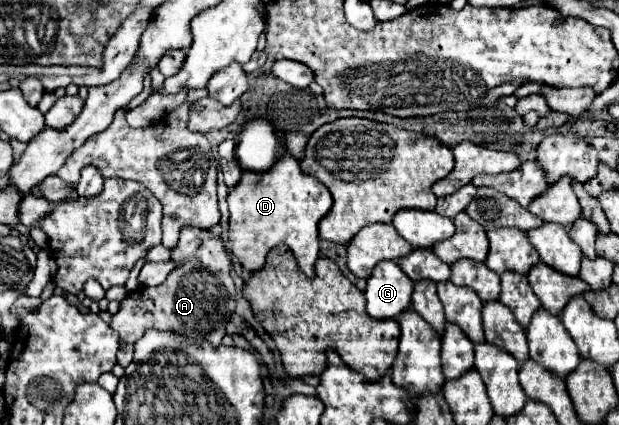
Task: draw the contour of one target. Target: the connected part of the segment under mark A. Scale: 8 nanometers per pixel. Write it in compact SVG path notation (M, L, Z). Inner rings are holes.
M187 226L183 228L179 244L171 250L171 254L175 260L183 260L183 266L175 268L161 286L131 292L121 302L119 312L111 318L109 326L117 330L121 338L117 364L123 368L133 362L135 342L145 334L145 330L155 328L187 336L207 334L225 326L235 312L235 286L229 274L229 252L225 250L221 238L211 236L207 230Z

